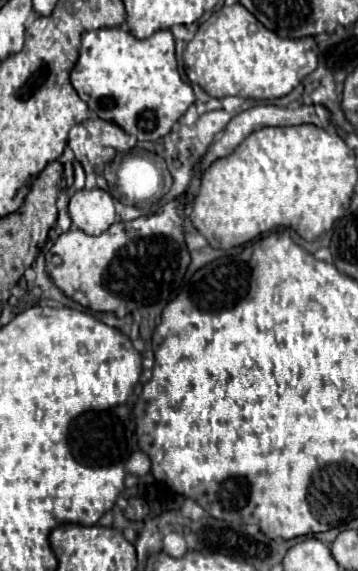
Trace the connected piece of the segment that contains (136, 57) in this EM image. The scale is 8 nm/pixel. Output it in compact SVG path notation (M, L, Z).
M122 28L86 32L70 82L94 114L120 126L140 142L156 142L166 136L188 106L194 104L192 86L178 72L170 30L158 30L146 40L138 40Z

